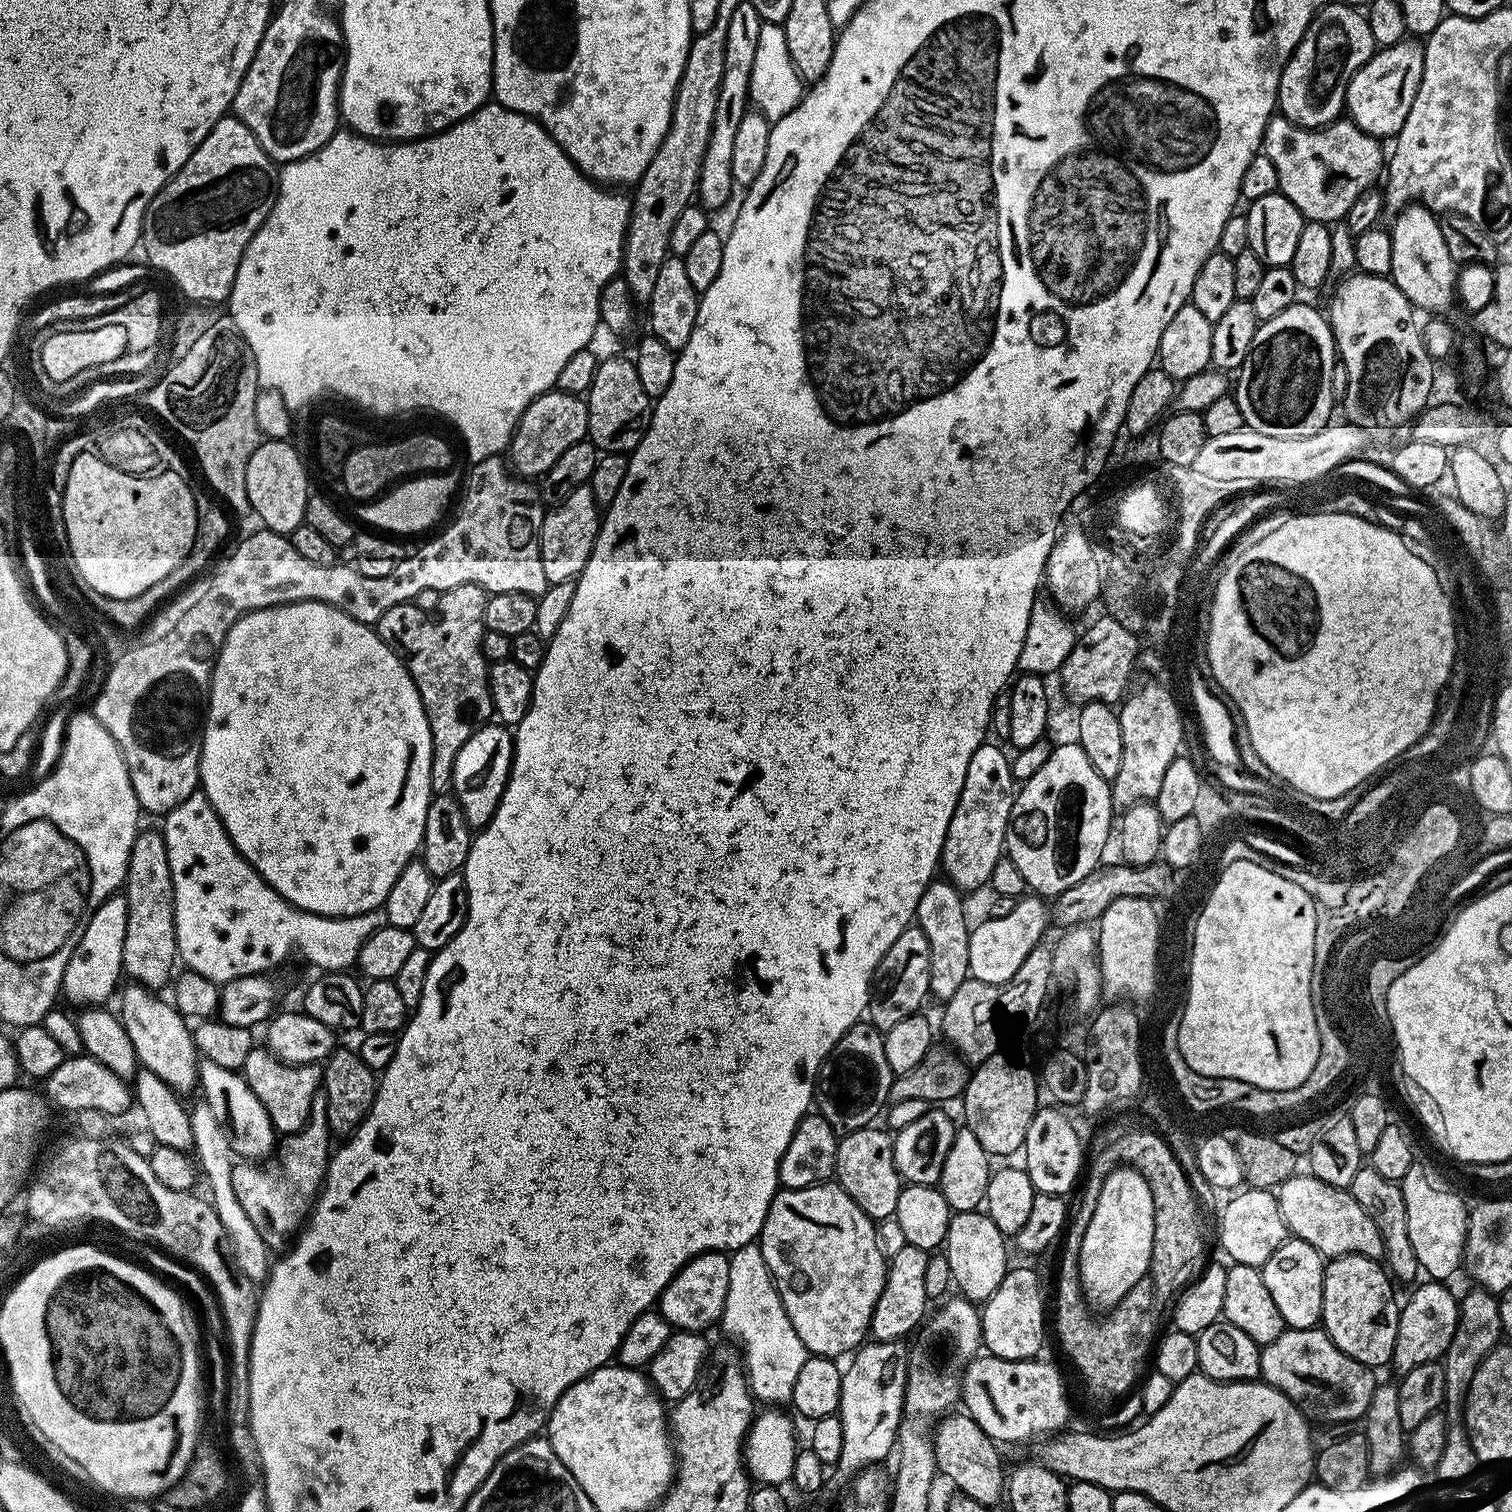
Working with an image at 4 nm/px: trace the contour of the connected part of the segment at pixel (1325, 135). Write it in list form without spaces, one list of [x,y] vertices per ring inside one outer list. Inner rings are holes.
[[[1273,115],[1268,121],[1262,141],[1262,152],[1274,162],[1278,170],[1279,193],[1285,196],[1304,215],[1305,221],[1316,220],[1329,226],[1343,221],[1354,202],[1373,187],[1376,179],[1381,179],[1386,168],[1386,152],[1380,149],[1381,141],[1366,134],[1350,118],[1333,120],[1324,128],[1303,128],[1290,122],[1284,116]]]

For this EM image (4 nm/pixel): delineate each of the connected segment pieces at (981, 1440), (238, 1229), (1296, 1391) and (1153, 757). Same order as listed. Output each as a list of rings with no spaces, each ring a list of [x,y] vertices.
[[[956,1410],[945,1415],[934,1428],[934,1445],[936,1466],[941,1473],[952,1479],[951,1487],[957,1492],[964,1492],[974,1502],[982,1502],[989,1506],[1001,1503],[1006,1492],[1006,1467],[1000,1461],[997,1441],[992,1440],[974,1422],[974,1418],[963,1411]]]
[[[203,1102],[197,1104],[190,1110],[191,1130],[194,1135],[192,1150],[203,1177],[205,1174],[208,1180],[209,1194],[207,1193],[207,1195],[210,1197],[212,1209],[218,1214],[218,1222],[222,1222],[222,1226],[226,1230],[232,1247],[232,1257],[238,1270],[242,1270],[242,1274],[246,1274],[246,1278],[250,1278],[253,1284],[263,1285],[264,1281],[268,1279],[270,1271],[270,1259],[268,1260],[270,1249],[264,1240],[264,1235],[255,1228],[254,1222],[250,1222],[246,1210],[242,1210],[237,1196],[234,1195],[234,1153],[224,1127],[218,1122],[218,1118],[214,1117],[214,1112],[210,1110],[208,1104]]]
[[[1320,1326],[1285,1327],[1274,1342],[1261,1347],[1260,1375],[1264,1383],[1286,1394],[1290,1402],[1299,1404],[1313,1421],[1325,1420],[1328,1424],[1340,1424],[1343,1420],[1359,1421],[1370,1406],[1370,1398],[1378,1383],[1373,1369],[1338,1350],[1336,1343]]]
[[[1144,684],[1134,692],[1118,708],[1122,726],[1122,766],[1118,770],[1118,778],[1110,782],[1112,806],[1116,810],[1155,801],[1166,769],[1176,756],[1181,755],[1180,743],[1184,740],[1180,708],[1162,685]]]

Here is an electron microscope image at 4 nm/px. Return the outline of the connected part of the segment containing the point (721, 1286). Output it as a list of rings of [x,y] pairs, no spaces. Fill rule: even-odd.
[[[705,1252],[691,1260],[668,1284],[660,1296],[658,1309],[679,1331],[704,1332],[708,1326],[721,1319],[728,1282],[730,1280],[730,1259],[725,1253]]]

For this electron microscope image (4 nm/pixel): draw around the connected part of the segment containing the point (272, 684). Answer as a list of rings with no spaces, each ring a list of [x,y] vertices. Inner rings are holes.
[[[322,602],[270,606],[241,616],[226,634],[216,656],[202,731],[199,787],[206,798],[210,798],[234,846],[281,898],[304,912],[316,912],[320,916],[357,916],[384,907],[390,889],[398,882],[398,874],[402,874],[411,860],[417,859],[424,842],[426,810],[434,793],[430,782],[432,735],[422,698],[406,666],[395,650],[382,642],[375,627],[358,622],[350,618],[350,614]]]

